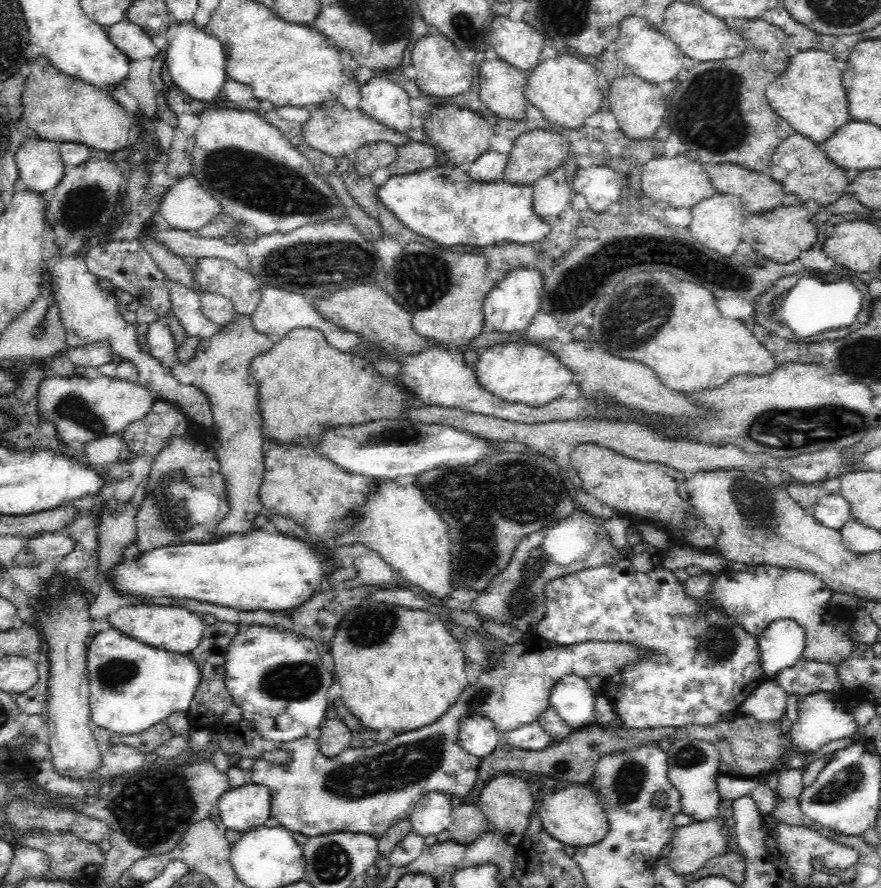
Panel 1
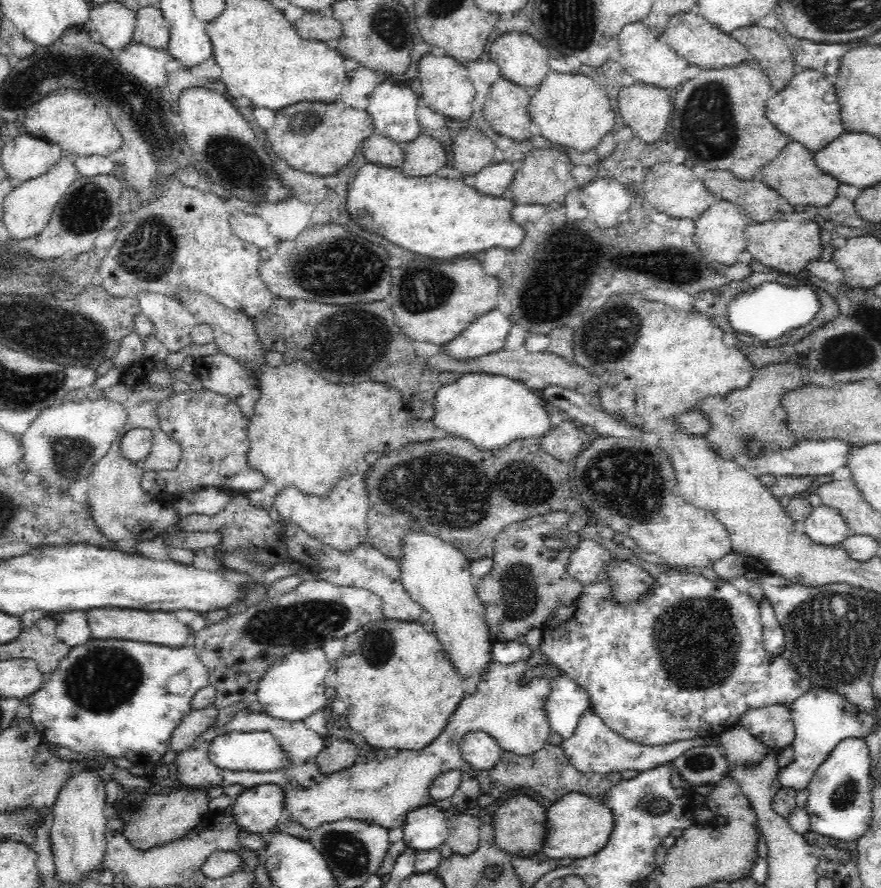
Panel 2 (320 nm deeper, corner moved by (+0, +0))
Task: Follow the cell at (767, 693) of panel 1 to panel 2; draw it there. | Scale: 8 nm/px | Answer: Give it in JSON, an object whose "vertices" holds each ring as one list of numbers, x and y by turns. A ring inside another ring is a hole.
{"vertices":[[773,704,766,708,750,709,738,724,762,744,779,752,791,746,795,739,795,726,787,705]]}

